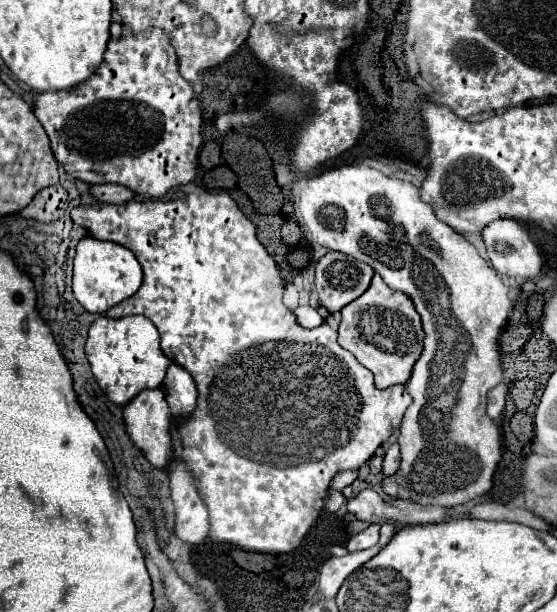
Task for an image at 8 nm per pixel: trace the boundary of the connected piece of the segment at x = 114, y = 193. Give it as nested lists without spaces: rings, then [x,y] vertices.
[[[101,184],[101,186],[91,186],[91,194],[99,200],[99,202],[107,202],[107,204],[125,204],[129,200],[133,200],[137,194],[125,186],[119,184]]]

